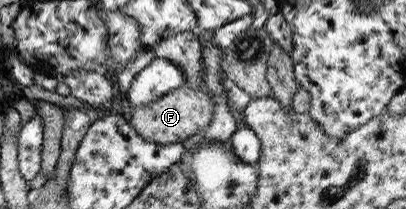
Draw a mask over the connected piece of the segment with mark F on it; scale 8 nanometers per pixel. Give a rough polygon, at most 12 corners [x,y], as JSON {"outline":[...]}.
{"outline":[[181,85],[127,122],[153,143],[182,143],[213,117],[207,93]]}

